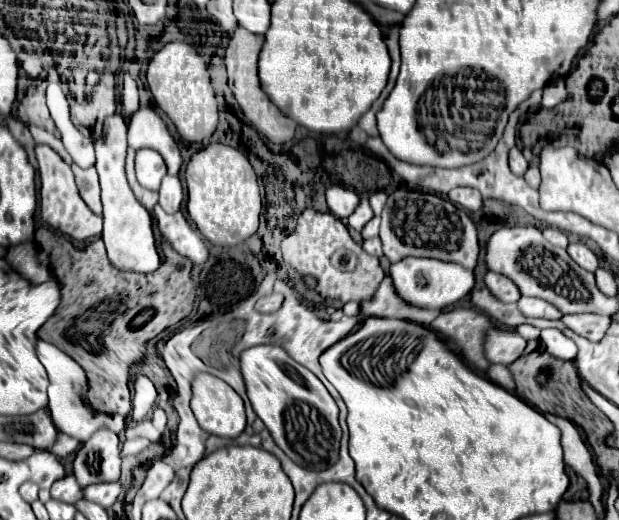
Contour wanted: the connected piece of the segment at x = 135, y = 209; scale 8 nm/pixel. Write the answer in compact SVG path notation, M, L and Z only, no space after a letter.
M112 114L104 122L102 138L96 140L96 170L100 176L102 188L102 206L104 206L104 228L102 240L106 244L106 252L110 262L120 270L130 272L154 272L160 268L160 256L156 252L156 240L152 232L152 218L150 212L134 198L126 174L124 174L124 160L126 160L126 122L120 114Z

